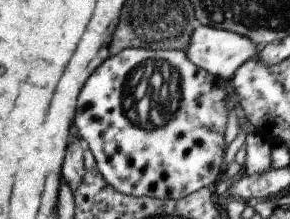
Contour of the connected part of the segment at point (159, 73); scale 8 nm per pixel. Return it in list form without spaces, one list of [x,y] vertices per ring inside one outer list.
[[[128,48],[112,58],[108,58],[94,74],[86,80],[86,86],[82,88],[78,96],[78,108],[76,108],[76,118],[74,124],[78,129],[78,136],[84,143],[88,143],[92,151],[99,174],[111,185],[117,192],[127,196],[134,197],[153,197],[156,199],[173,199],[178,201],[195,191],[208,187],[213,188],[217,180],[224,174],[224,156],[227,152],[227,143],[225,140],[225,131],[230,112],[226,108],[228,102],[228,90],[219,86],[220,80],[206,70],[198,69],[186,57],[182,49],[140,49]]]

